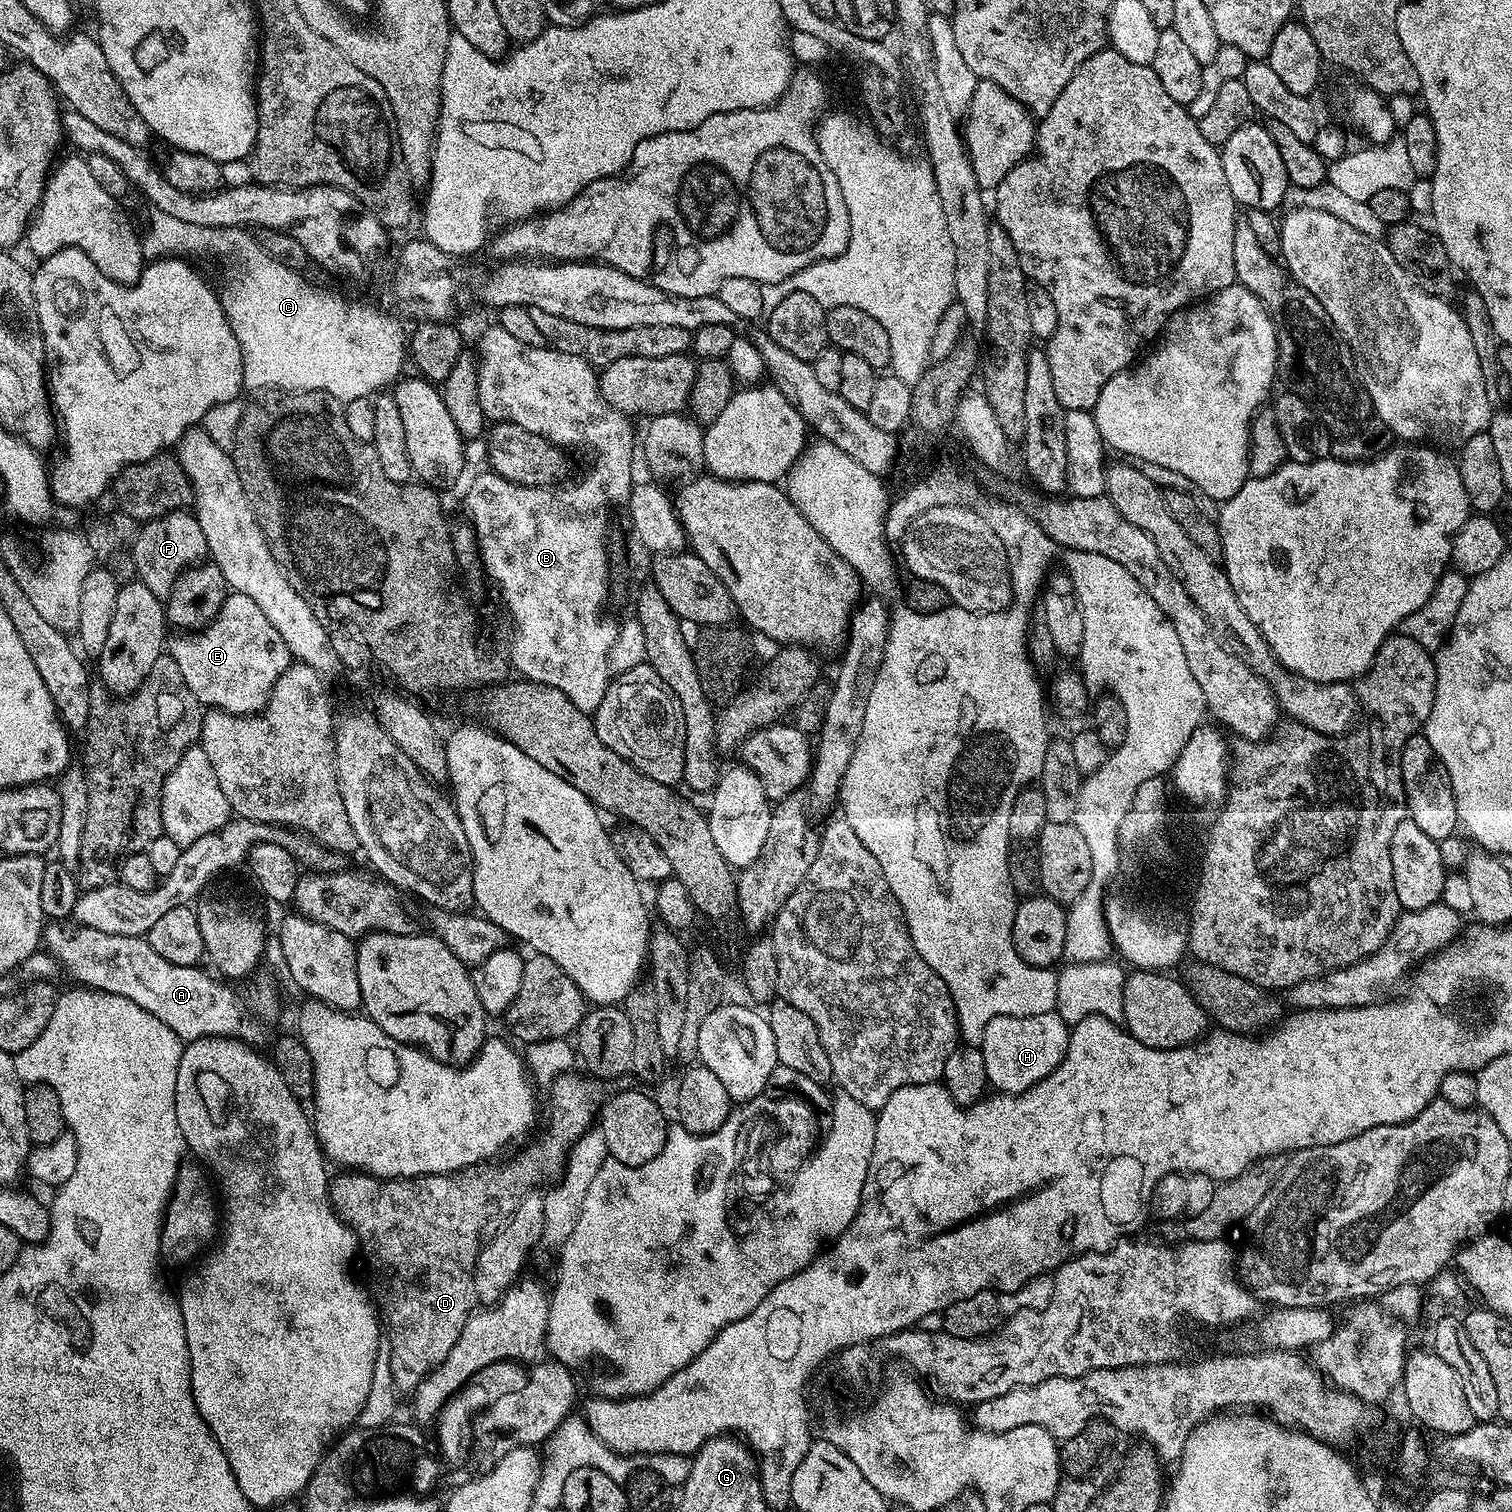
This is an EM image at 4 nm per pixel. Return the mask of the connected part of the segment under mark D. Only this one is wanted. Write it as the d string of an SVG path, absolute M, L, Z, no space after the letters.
M583 1075L575 1076L551 1085L552 1117L548 1120L548 1129L536 1141L533 1139L524 1146L529 1148L522 1149L505 1164L485 1162L460 1172L449 1172L446 1176L405 1176L398 1180L377 1180L363 1172L344 1170L341 1176L333 1175L329 1179L328 1198L341 1220L352 1228L359 1251L362 1256L364 1252L368 1272L372 1275L370 1292L386 1333L387 1347L388 1344L392 1347L388 1352L388 1368L396 1379L396 1388L405 1388L408 1394L415 1393L424 1377L437 1368L450 1350L454 1350L462 1326L466 1326L478 1304L474 1274L480 1251L511 1220L522 1198L539 1189L540 1183L548 1186L564 1175L568 1151L593 1127L598 1112L597 1085Z

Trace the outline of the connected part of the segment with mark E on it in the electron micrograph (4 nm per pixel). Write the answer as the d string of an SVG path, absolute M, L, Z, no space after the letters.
M241 592L228 595L222 610L218 610L218 614L207 628L201 628L198 632L176 634L173 640L171 637L167 641L166 652L174 658L174 662L178 662L178 670L182 670L186 686L190 686L194 698L198 698L202 706L229 712L235 716L254 716L263 710L278 678L294 662L292 652L282 640L282 634L274 630L270 618L262 614L258 602L254 602L254 598L246 598L246 594Z

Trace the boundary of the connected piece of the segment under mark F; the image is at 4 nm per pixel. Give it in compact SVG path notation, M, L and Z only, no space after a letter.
M188 510L167 512L164 516L147 521L141 528L144 529L137 536L135 533L130 544L135 575L159 600L167 601L176 581L208 556L206 534L202 534L202 526L198 526L195 515Z

